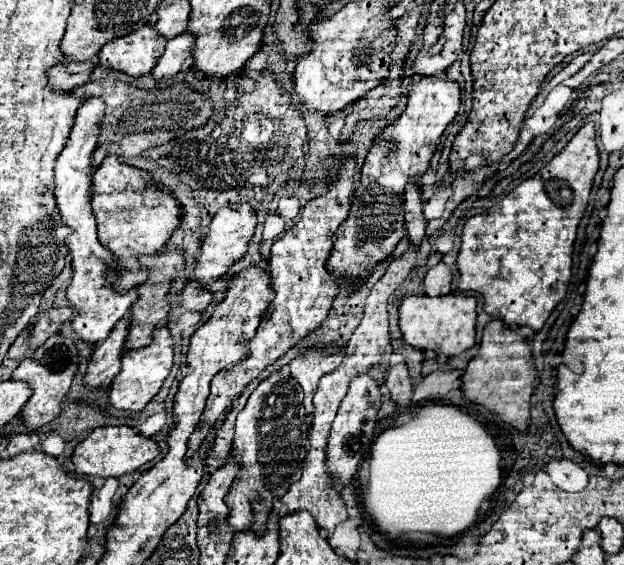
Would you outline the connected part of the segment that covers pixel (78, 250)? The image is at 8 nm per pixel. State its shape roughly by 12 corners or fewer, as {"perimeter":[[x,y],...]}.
{"perimeter":[[87,100],[55,166],[73,266],[73,332],[97,346],[137,300],[111,290],[97,240],[91,154],[105,104]]}

